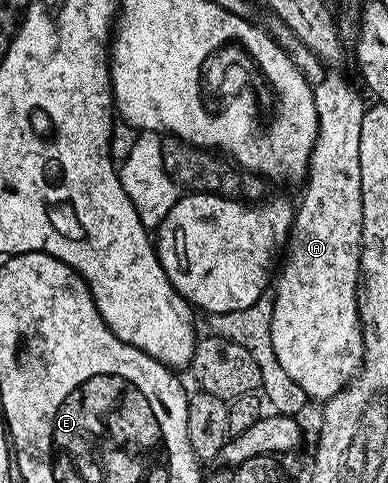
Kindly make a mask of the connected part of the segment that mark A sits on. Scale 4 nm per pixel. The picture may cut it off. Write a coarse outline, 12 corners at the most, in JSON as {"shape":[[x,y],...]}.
{"shape":[[343,77],[273,285],[271,350],[325,403],[363,366],[361,119]]}

